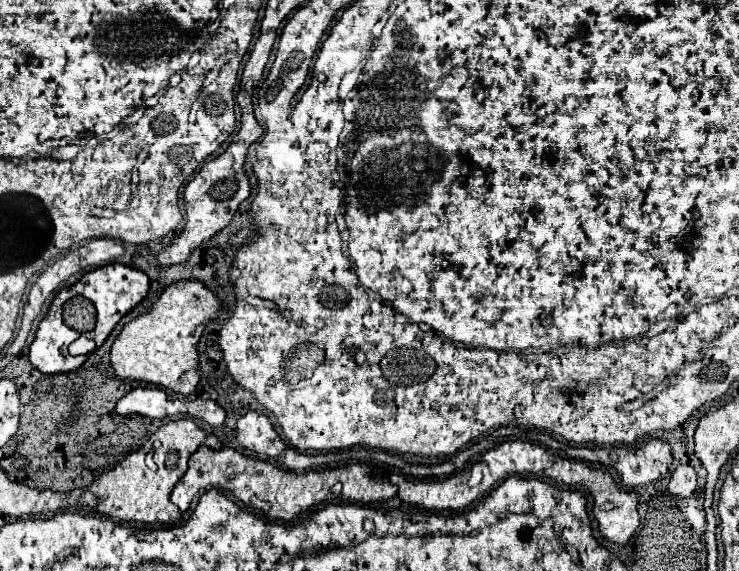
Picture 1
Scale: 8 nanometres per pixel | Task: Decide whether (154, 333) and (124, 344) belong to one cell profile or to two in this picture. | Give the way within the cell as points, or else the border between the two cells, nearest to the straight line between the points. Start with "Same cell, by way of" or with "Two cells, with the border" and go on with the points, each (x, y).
Same cell, by way of (139, 340)

